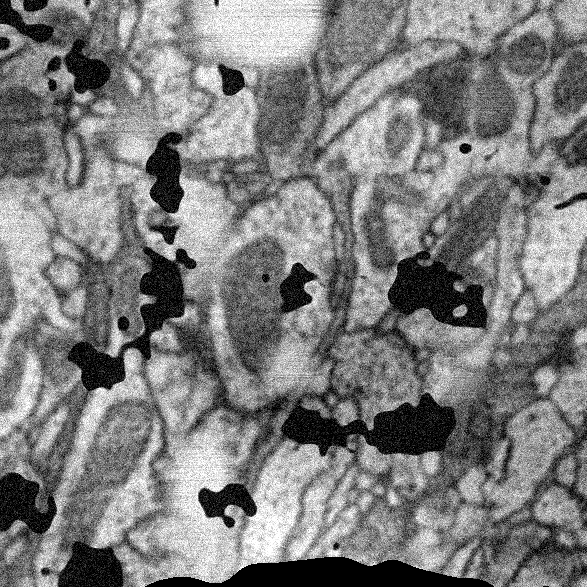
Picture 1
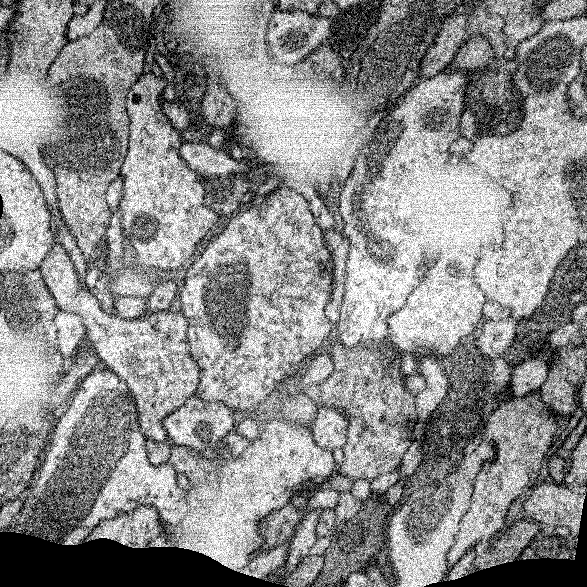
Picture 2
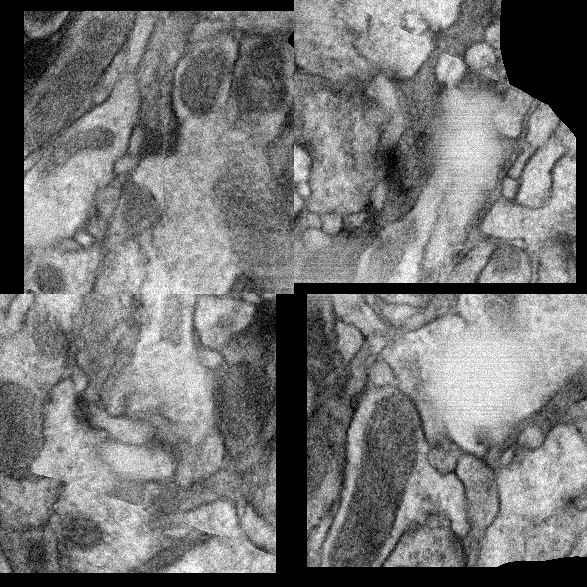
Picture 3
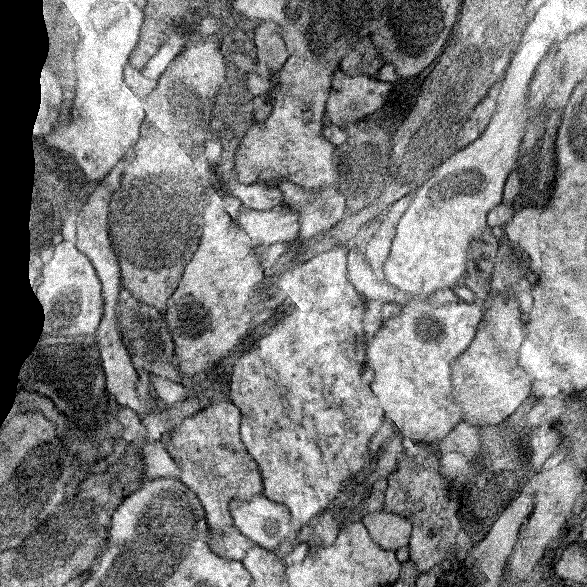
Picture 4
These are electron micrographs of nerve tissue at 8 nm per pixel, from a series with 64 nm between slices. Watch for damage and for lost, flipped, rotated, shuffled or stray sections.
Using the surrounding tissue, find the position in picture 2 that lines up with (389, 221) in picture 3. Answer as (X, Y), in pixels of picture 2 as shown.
(422, 485)

